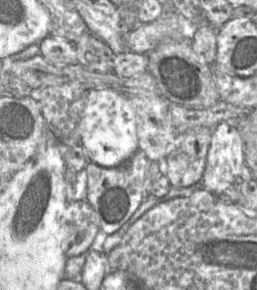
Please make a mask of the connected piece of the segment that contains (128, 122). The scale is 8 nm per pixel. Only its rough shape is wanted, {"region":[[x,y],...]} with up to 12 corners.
{"region":[[88,89],[79,125],[89,160],[115,167],[138,149],[130,100]]}

